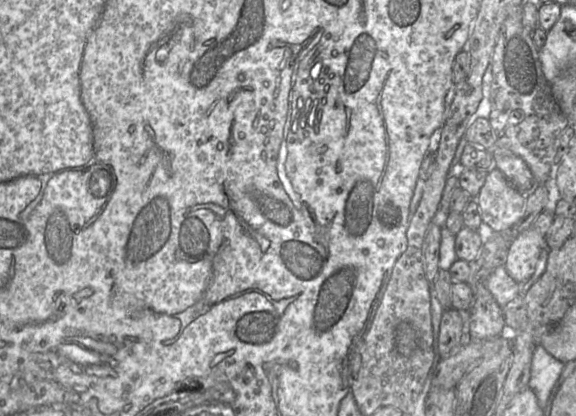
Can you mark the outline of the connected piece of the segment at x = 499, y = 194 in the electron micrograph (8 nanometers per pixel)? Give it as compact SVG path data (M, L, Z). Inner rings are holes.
M496 168L488 171L479 194L472 199L477 201L482 222L489 225L494 231L504 231L512 228L523 217L525 212L526 195L519 192Z

